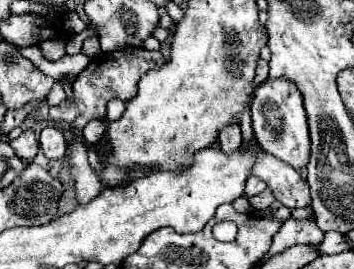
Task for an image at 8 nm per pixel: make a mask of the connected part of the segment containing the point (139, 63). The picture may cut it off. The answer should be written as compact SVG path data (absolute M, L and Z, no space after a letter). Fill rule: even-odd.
M127 47L127 49L119 49L119 51L111 51L111 53L99 53L97 57L91 59L87 69L77 75L77 79L73 83L75 103L65 101L57 107L51 107L49 115L51 115L51 119L65 121L65 123L73 125L77 131L81 131L91 119L105 117L105 105L109 99L121 99L121 101L133 99L133 95L137 95L137 83L139 83L141 75L153 67L159 67L161 63L165 65L165 57L159 51L147 51L147 49Z

